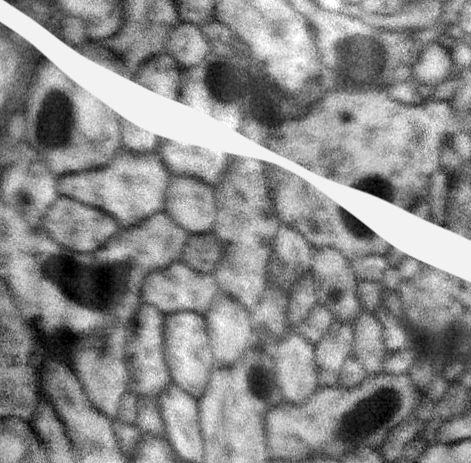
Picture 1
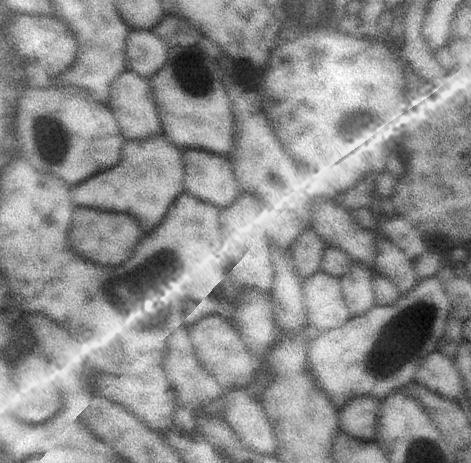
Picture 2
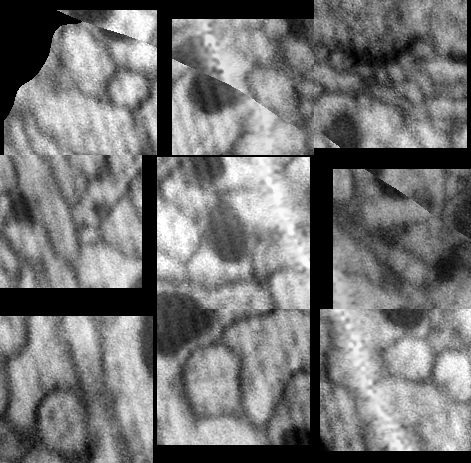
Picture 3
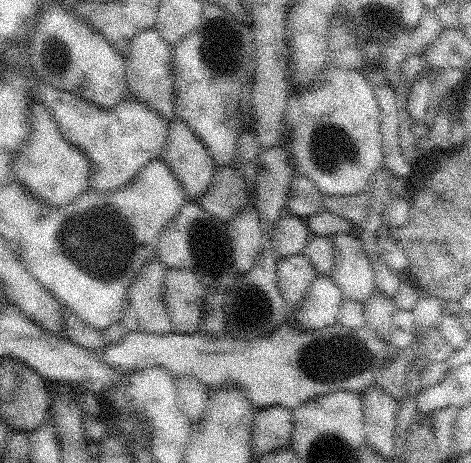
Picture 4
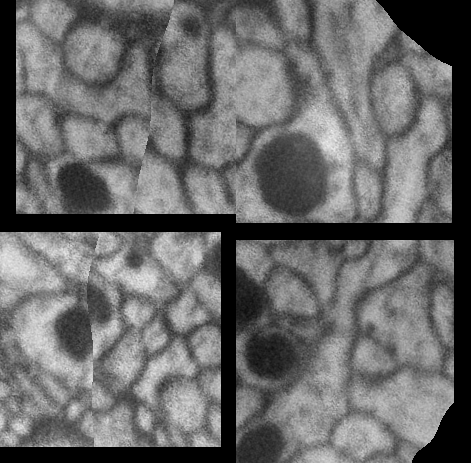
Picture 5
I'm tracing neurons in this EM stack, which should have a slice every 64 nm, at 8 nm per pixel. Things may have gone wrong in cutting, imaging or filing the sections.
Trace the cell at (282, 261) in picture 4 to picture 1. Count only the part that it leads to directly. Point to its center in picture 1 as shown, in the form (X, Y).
(292, 358)

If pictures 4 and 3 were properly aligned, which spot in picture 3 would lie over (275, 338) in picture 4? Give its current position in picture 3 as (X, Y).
(206, 141)

